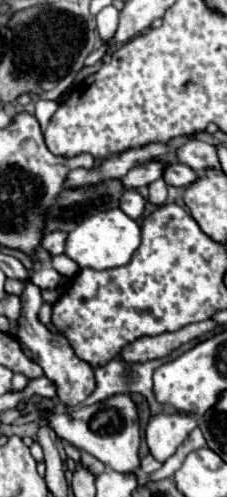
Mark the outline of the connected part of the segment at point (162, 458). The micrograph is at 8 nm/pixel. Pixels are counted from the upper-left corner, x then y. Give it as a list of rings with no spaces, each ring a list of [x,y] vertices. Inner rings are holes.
[[[163,411],[155,415],[147,425],[147,445],[149,453],[159,461],[165,463],[177,447],[187,439],[187,435],[195,429],[195,417]]]

